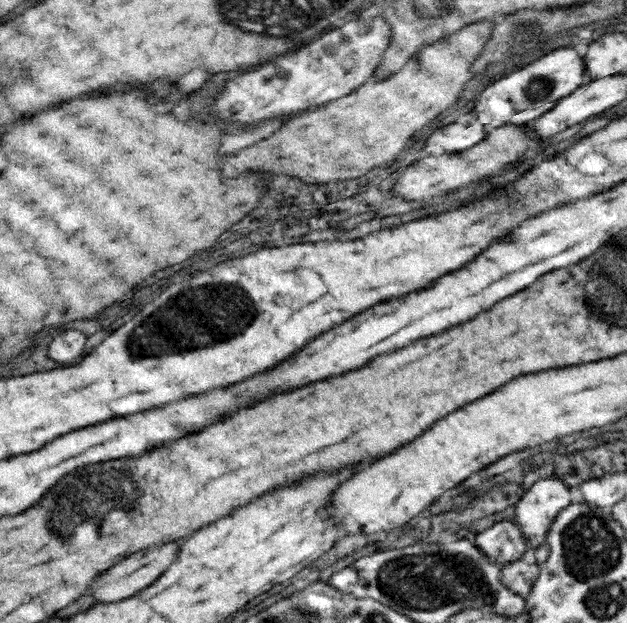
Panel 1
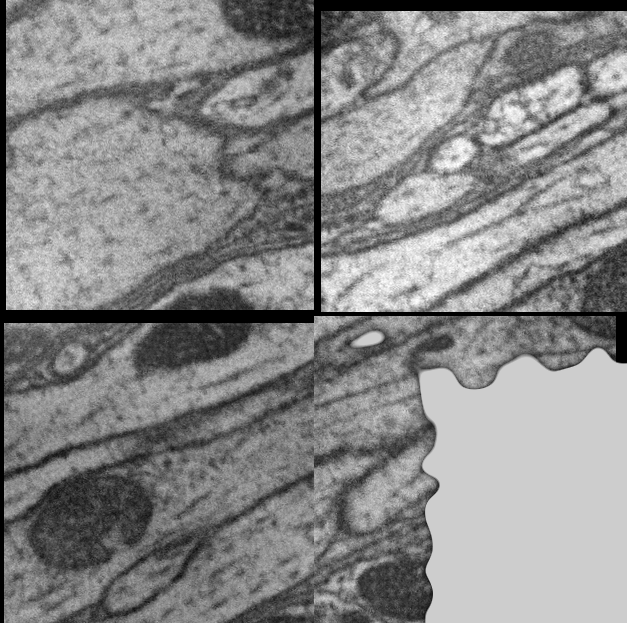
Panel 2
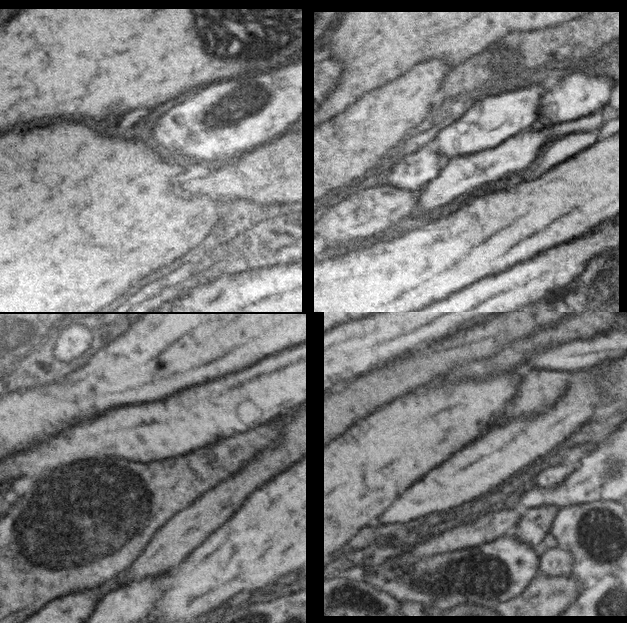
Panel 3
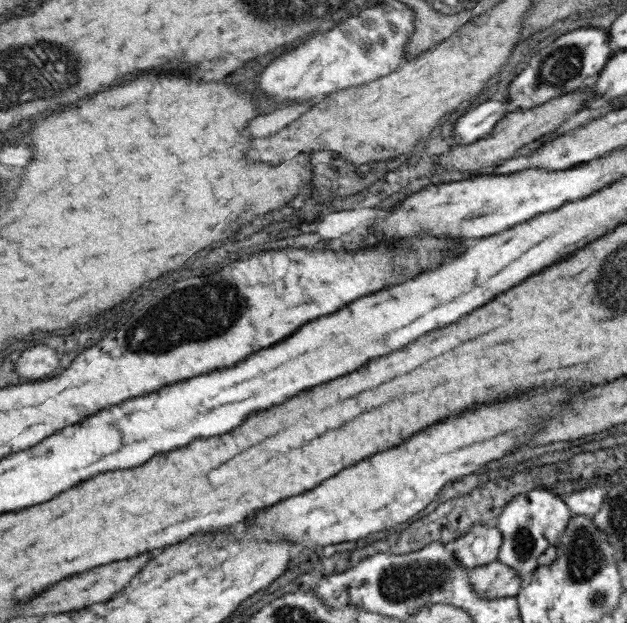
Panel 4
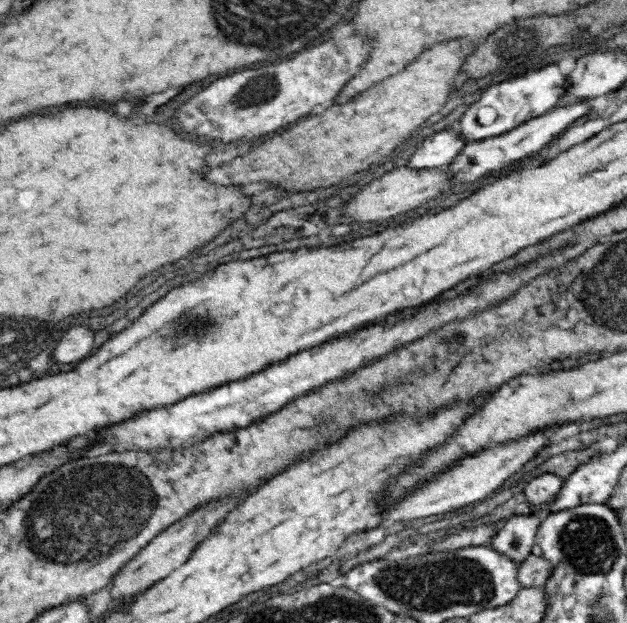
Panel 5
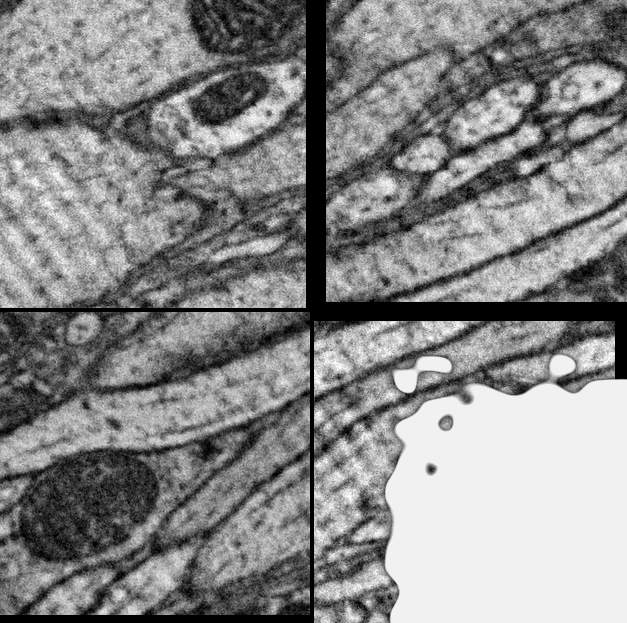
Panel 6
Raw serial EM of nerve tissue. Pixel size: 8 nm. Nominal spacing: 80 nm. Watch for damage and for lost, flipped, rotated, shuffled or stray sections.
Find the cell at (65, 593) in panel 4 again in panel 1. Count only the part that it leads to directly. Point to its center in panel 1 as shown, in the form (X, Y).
(130, 577)

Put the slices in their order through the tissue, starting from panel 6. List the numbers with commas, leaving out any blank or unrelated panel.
6, 3, 5, 2, 1, 4

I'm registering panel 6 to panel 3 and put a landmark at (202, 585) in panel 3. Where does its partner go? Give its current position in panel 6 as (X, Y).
(206, 574)

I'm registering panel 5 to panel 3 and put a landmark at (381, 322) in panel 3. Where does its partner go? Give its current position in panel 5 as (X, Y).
(371, 329)

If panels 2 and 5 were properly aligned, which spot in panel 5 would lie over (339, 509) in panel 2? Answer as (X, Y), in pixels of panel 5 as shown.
(350, 505)

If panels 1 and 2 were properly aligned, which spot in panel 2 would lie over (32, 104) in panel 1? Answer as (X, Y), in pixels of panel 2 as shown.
(46, 98)

